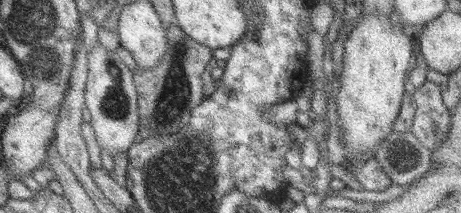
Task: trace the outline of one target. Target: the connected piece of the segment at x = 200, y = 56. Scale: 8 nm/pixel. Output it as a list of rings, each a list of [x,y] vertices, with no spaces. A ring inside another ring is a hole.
[[[174,23],[165,31],[165,49],[156,67],[132,71],[137,93],[138,135],[160,138],[178,133],[188,123],[190,110],[203,99],[200,75],[210,61],[211,49],[191,41]]]

